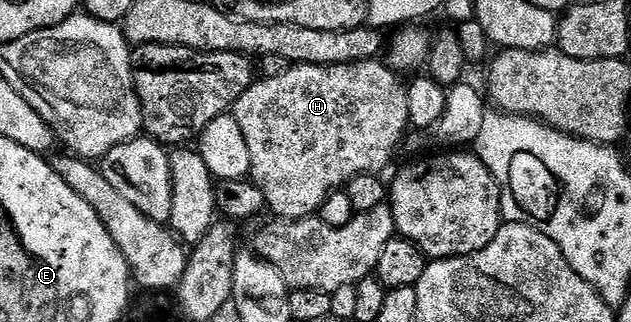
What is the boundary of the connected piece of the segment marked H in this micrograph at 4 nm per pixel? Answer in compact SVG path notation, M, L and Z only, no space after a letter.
M361 59L355 63L342 65L308 65L299 63L290 66L280 77L259 78L247 91L244 97L240 97L234 103L232 114L236 125L244 129L244 141L248 141L248 153L250 154L249 178L258 184L264 193L266 206L279 219L287 221L292 219L309 219L317 216L322 210L324 201L332 192L345 188L350 180L358 175L372 175L385 172L385 167L394 159L398 146L402 143L402 134L410 127L410 114L408 113L407 84L401 83L399 72L393 71L385 62L378 59Z

